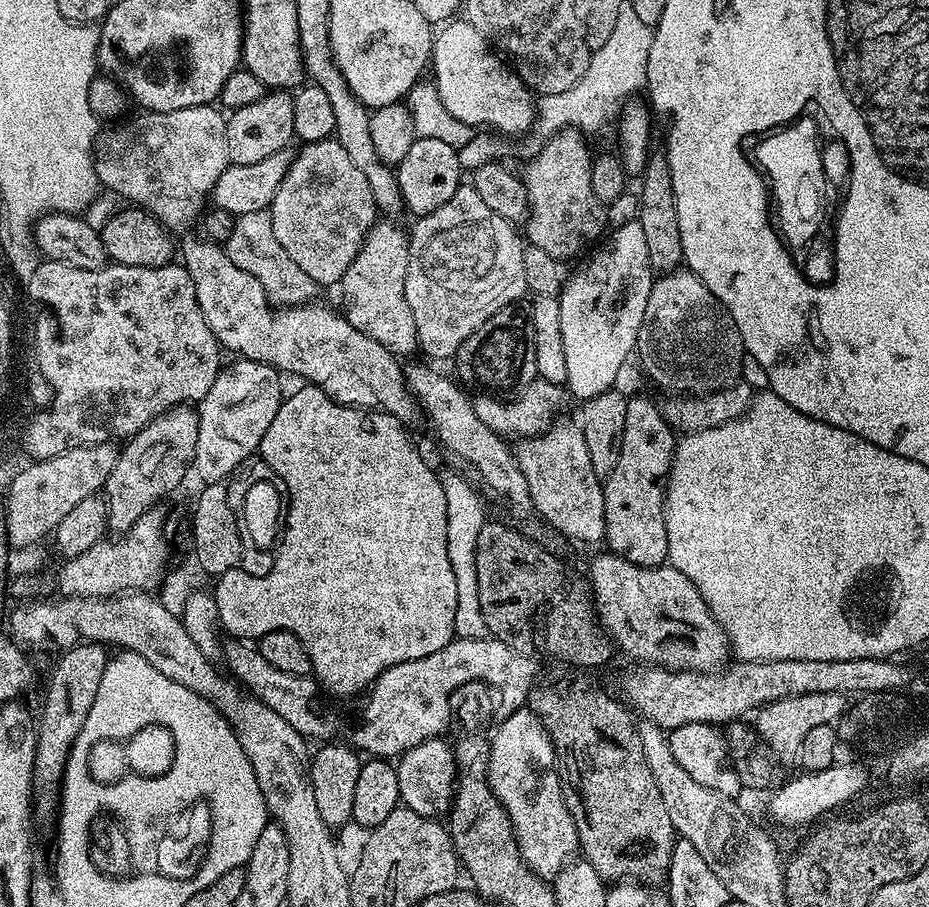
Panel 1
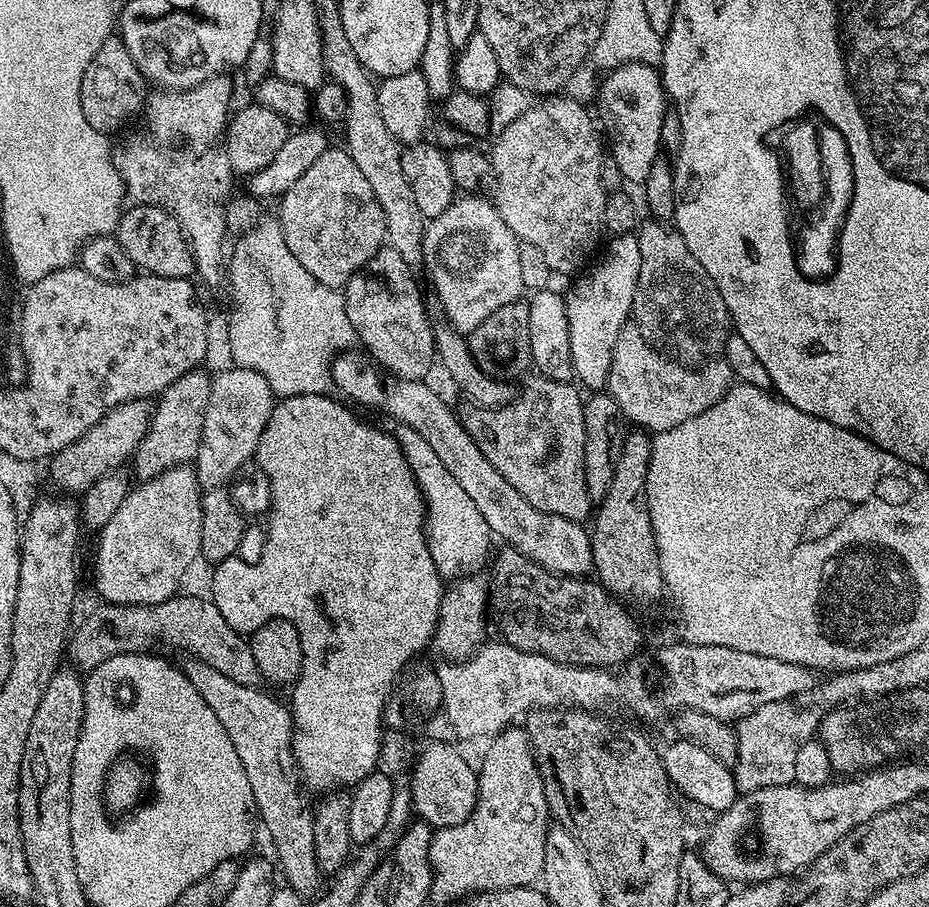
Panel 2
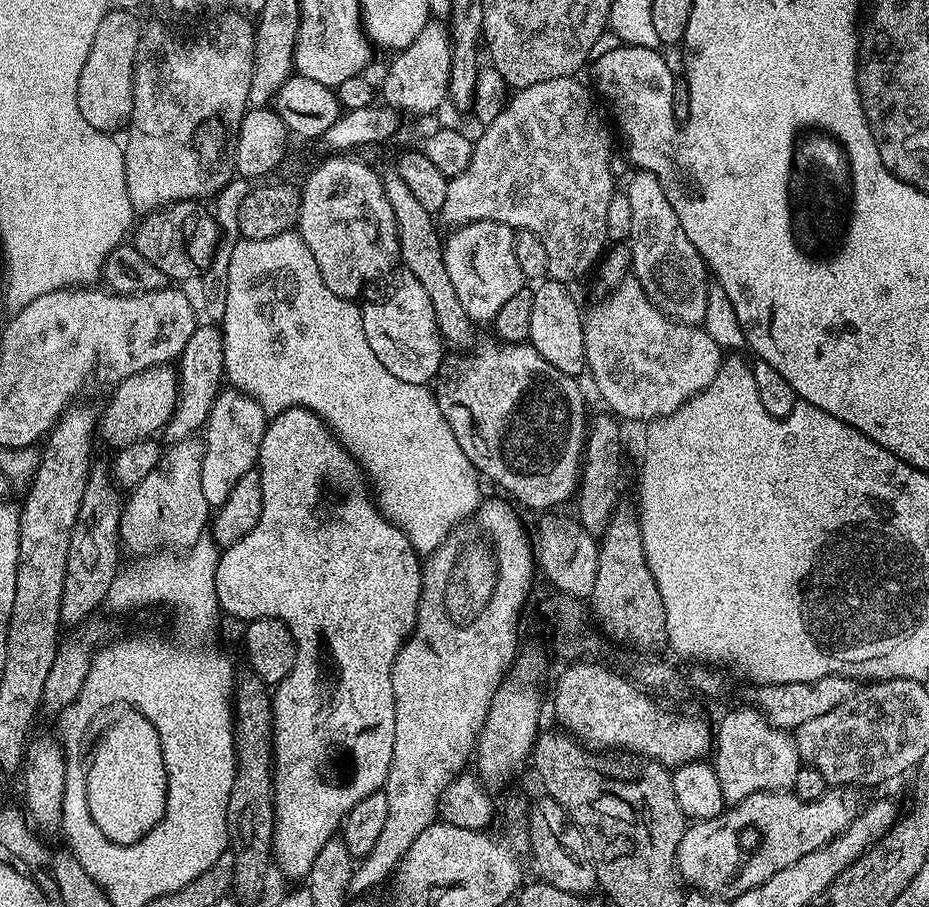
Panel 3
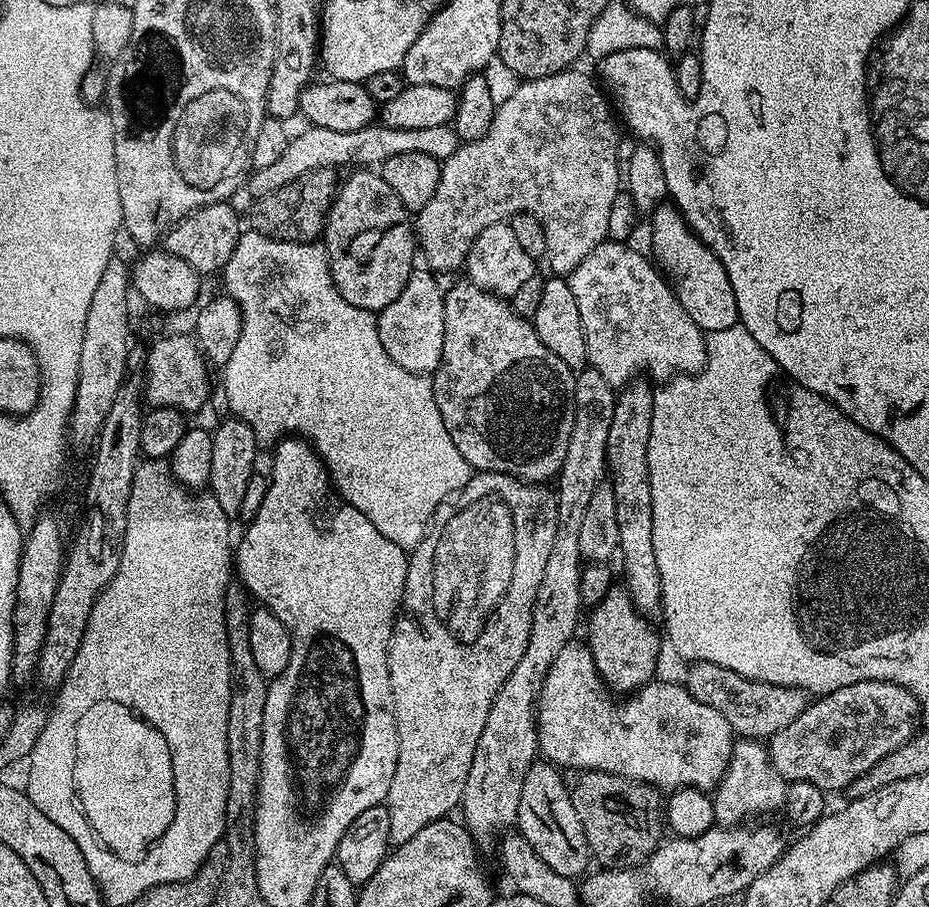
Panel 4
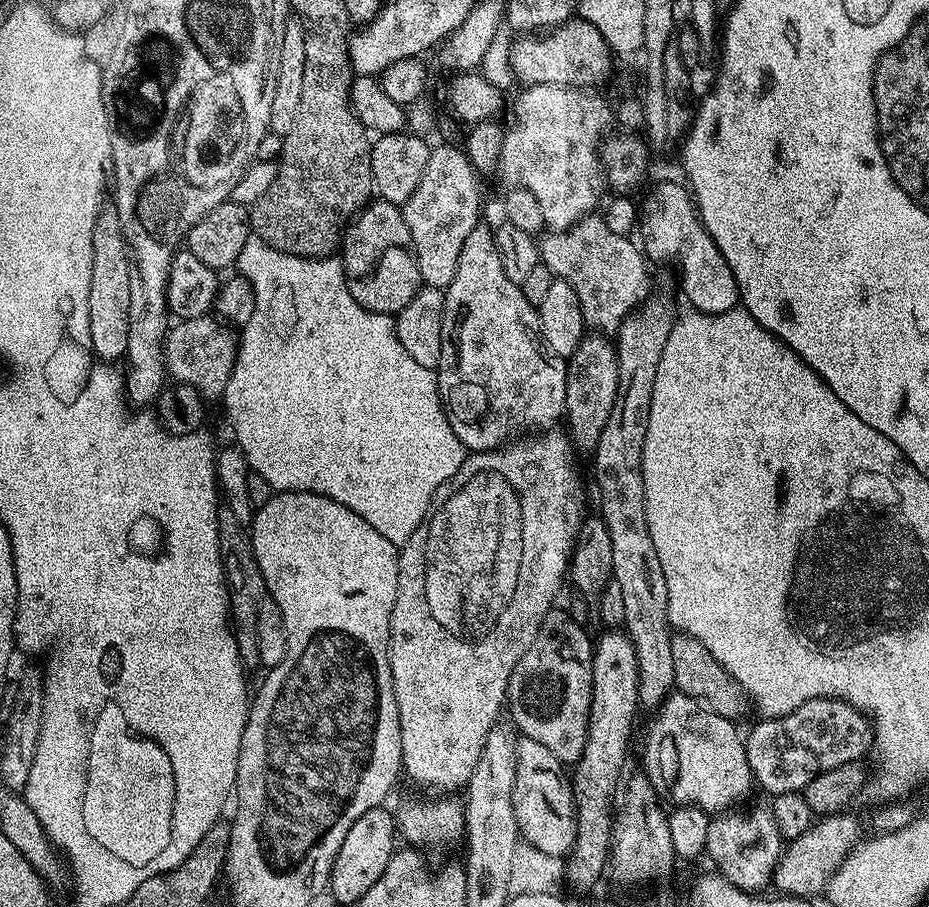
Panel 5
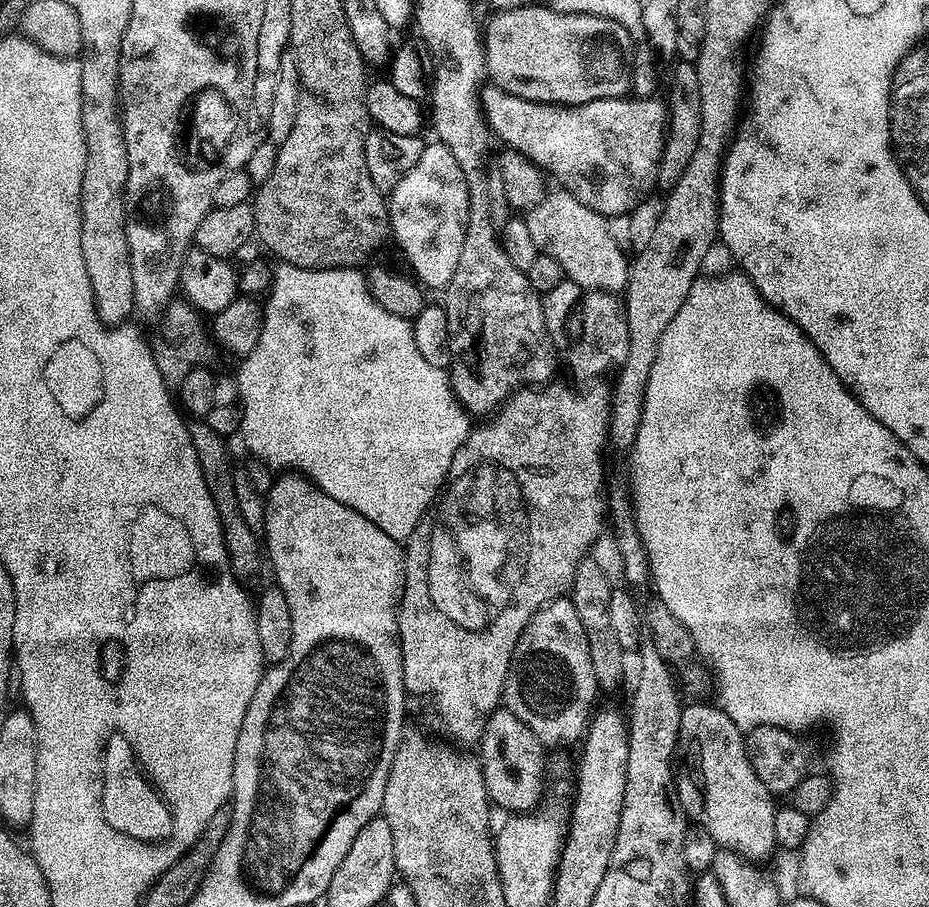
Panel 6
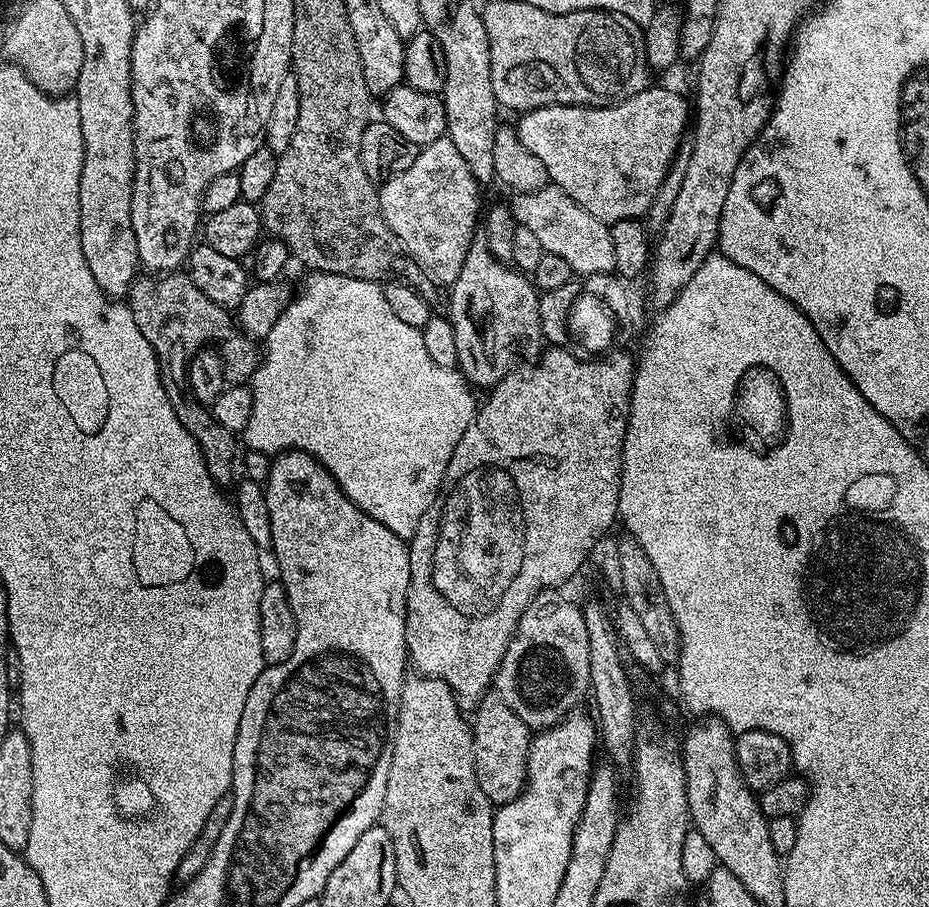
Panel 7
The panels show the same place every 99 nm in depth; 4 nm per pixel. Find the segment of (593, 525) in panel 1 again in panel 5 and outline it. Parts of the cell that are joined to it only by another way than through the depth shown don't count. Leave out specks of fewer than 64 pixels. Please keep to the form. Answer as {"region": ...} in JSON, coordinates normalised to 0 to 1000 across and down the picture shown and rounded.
{"region":[[[518,245],[510,254],[506,254],[506,262],[497,271],[497,280],[493,280],[493,298],[489,298],[489,307],[477,319],[478,345],[476,346],[476,390],[474,391],[474,405],[468,407],[469,424],[474,431],[474,445],[478,449],[480,461],[493,479],[493,487],[497,487],[505,499],[530,498],[532,495],[546,491],[565,479],[577,479],[582,474],[593,473],[604,466],[608,458],[609,448],[609,417],[611,416],[611,404],[608,394],[597,393],[592,387],[590,380],[586,378],[586,372],[581,368],[581,346],[578,336],[572,335],[562,324],[559,313],[553,312],[549,307],[545,307],[545,298],[540,298],[540,287],[536,280],[534,262],[531,252]]]}

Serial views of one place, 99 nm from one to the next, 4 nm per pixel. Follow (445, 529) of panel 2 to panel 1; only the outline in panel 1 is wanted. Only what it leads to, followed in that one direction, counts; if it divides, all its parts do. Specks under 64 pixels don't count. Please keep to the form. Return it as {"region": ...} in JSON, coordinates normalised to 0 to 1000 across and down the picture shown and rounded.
{"region":[[[473,521],[476,540],[480,540],[480,611],[484,611],[484,625],[489,628],[489,643],[493,650],[493,669],[489,671],[489,695],[496,706],[526,705],[523,681],[519,681],[519,668],[515,665],[515,624],[512,603],[515,588],[523,577],[521,556],[517,547],[491,521]]]}

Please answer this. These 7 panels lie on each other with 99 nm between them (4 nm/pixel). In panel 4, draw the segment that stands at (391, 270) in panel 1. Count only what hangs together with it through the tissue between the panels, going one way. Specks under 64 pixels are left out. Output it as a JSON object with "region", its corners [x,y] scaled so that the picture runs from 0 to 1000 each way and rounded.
{"region":[[[443,299],[433,324],[428,324],[428,329],[424,329],[424,333],[420,333],[420,337],[416,337],[406,347],[405,358],[407,373],[416,390],[420,390],[420,395],[424,395],[433,408],[464,412],[476,395],[479,319],[474,318],[469,310],[473,308],[464,299],[455,299]]]}

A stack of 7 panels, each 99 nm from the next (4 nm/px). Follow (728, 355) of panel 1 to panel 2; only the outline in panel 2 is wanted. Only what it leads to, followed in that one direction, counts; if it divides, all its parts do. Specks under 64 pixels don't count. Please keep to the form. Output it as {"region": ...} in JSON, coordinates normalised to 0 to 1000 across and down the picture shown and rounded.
{"region":[[[705,240],[694,241],[688,248],[684,262],[689,281],[685,323],[680,330],[679,352],[684,361],[689,363],[689,367],[698,374],[699,379],[718,386],[737,402],[749,404],[763,395],[774,394],[786,369],[786,350],[773,315],[769,315],[764,302],[756,298],[756,289],[751,289],[751,284],[743,280],[743,271],[738,271],[727,250]]]}

